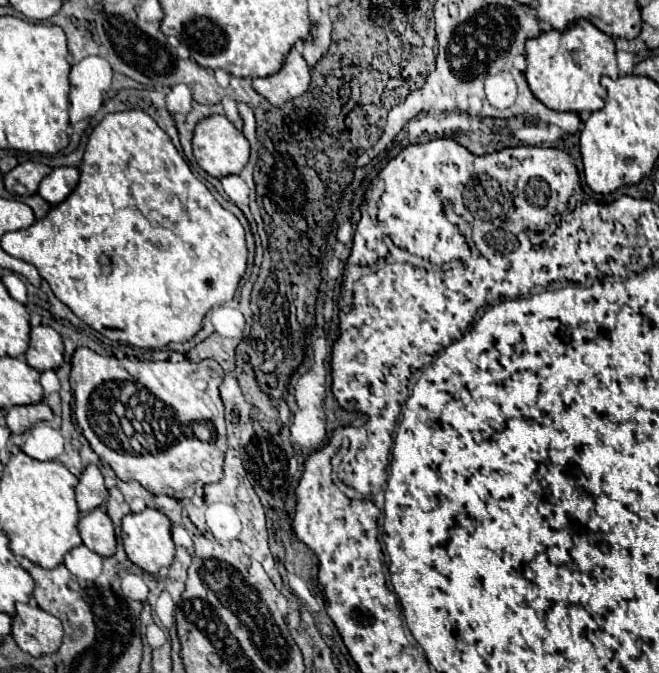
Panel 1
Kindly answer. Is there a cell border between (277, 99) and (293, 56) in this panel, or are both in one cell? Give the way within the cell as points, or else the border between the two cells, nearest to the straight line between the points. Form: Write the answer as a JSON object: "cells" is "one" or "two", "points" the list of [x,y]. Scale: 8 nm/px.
{"cells":"one","points":[[287,81]]}

